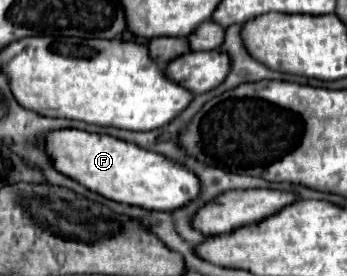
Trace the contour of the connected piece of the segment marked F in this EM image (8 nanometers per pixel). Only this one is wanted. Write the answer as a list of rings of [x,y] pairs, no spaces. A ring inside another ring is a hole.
[[[58,129],[44,135],[44,151],[58,173],[116,203],[128,203],[154,211],[172,211],[200,193],[198,177],[186,167],[110,135]]]

